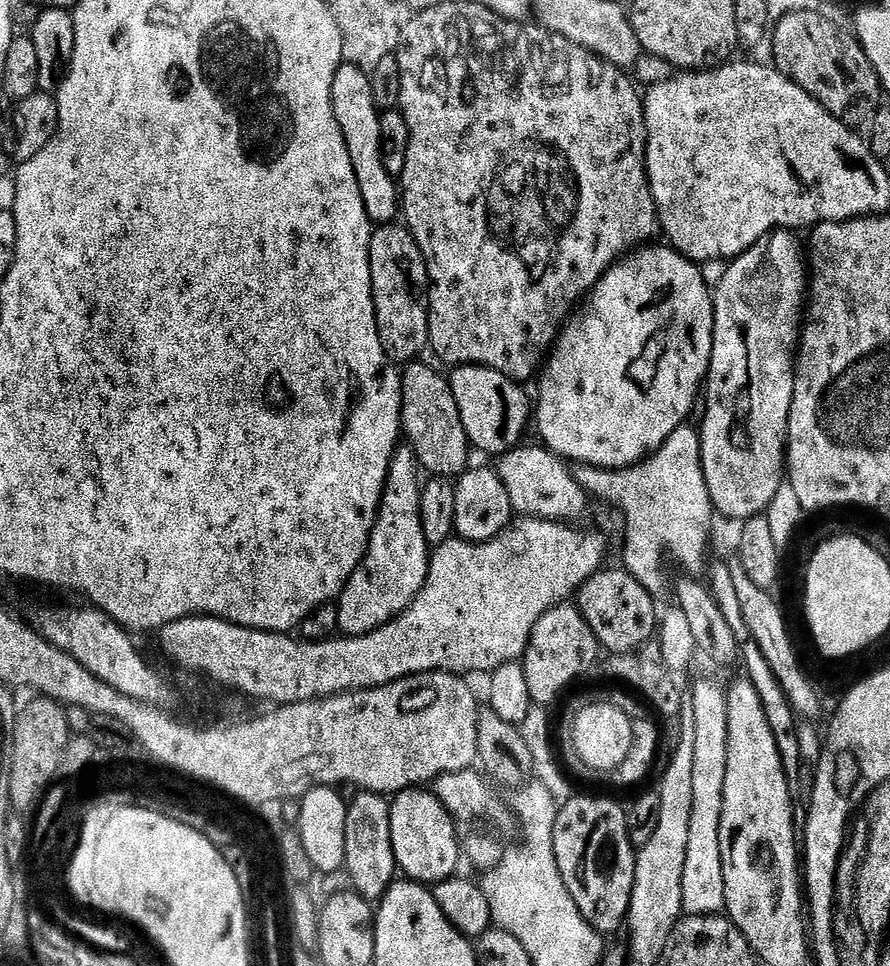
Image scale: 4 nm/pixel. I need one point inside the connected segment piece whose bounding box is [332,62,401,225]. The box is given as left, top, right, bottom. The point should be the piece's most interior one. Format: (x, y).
(354, 103)

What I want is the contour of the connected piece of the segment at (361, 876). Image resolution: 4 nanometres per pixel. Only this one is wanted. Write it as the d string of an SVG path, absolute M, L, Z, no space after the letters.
M367 790L361 791L356 801L348 806L344 868L352 879L351 887L369 902L383 900L398 876L394 846L390 836L391 813L389 801L381 793Z

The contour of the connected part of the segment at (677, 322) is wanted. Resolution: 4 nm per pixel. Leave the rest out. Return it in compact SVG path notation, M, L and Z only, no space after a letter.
M652 242L647 246L637 247L635 250L627 253L628 260L620 258L615 261L606 271L601 274L598 279L594 282L594 286L588 289L586 295L583 297L582 303L575 309L574 315L571 317L570 323L563 329L562 335L559 337L558 343L555 345L556 356L549 355L546 363L543 365L542 371L539 373L538 381L540 380L540 389L537 390L536 396L534 392L534 428L540 431L543 447L547 448L548 451L552 452L555 456L560 457L565 462L571 462L573 465L576 464L588 464L589 469L594 468L630 468L634 464L639 464L648 459L653 452L657 452L662 445L666 442L666 438L670 438L670 434L674 434L674 430L681 427L685 423L684 420L692 412L692 407L696 404L696 395L701 395L702 389L705 387L708 378L708 367L710 366L710 354L712 353L712 335L714 334L714 318L716 317L716 289L712 288L709 282L705 279L705 275L702 274L702 263L697 257L691 256L683 252L681 248L676 248L670 242Z

